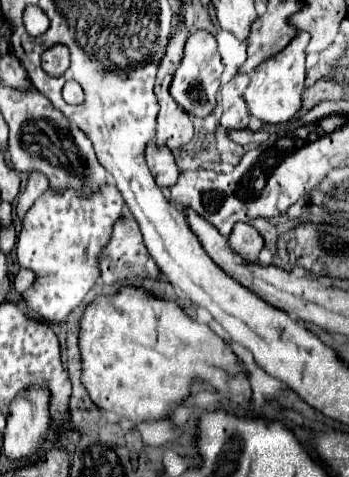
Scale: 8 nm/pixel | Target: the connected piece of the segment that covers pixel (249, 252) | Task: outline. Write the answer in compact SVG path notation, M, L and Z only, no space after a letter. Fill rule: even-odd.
M237 223L229 235L229 245L239 253L241 257L247 257L247 261L255 263L259 257L259 251L263 249L263 237L255 227L249 223Z

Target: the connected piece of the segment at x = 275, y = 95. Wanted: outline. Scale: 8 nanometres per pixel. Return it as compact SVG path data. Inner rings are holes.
M297 33L279 55L267 59L255 73L251 73L249 87L245 89L245 101L251 117L257 117L261 123L285 123L301 109L301 95L303 95L303 81L305 81L305 47L311 37L307 33Z

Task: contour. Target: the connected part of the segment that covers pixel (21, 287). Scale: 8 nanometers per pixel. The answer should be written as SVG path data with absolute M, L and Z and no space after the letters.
M21 269L19 273L17 273L17 277L15 277L15 281L13 281L13 287L15 287L15 291L17 293L23 293L29 285L31 285L31 281L35 279L35 275L31 273L31 271L25 271L25 269Z

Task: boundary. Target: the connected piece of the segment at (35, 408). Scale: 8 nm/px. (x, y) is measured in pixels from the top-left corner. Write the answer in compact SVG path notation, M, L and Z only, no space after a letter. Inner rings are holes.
M31 385L29 389L21 391L9 405L9 415L7 415L7 427L5 427L5 441L3 441L3 453L9 459L31 459L41 443L47 437L47 427L51 421L49 413L49 389L45 385Z

